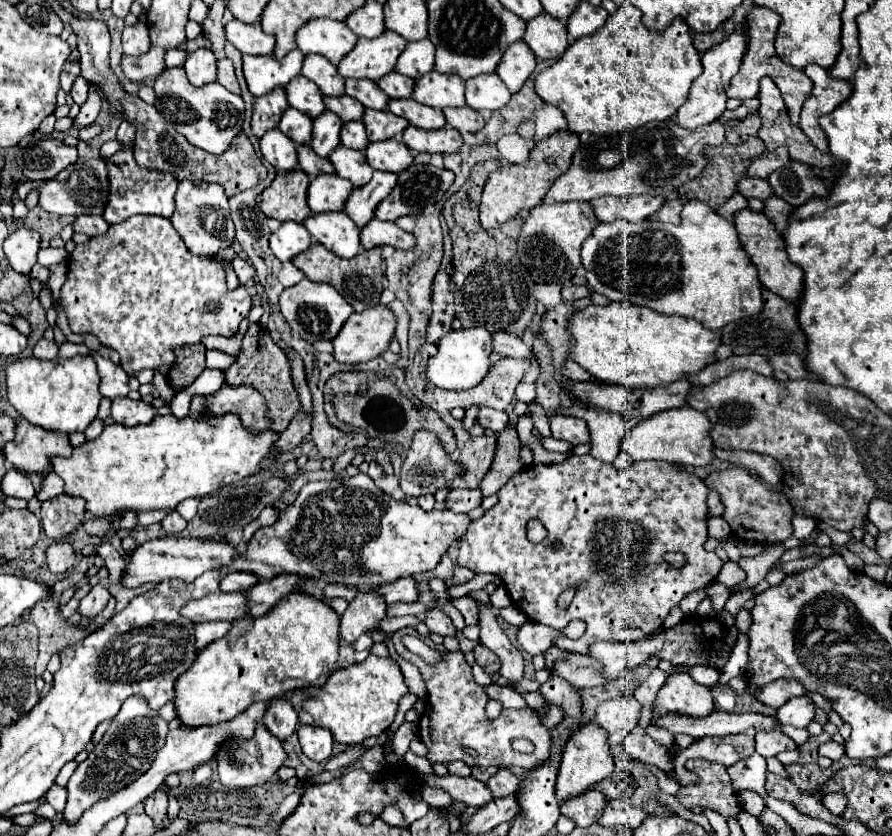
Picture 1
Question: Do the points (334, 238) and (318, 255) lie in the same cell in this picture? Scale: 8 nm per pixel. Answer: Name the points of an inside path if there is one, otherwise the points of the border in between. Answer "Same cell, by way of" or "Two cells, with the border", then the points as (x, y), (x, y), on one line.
Two cells, with the border (313, 242), (322, 244), (327, 250), (339, 256), (339, 258), (353, 258), (353, 256), (357, 256), (359, 252), (362, 252), (362, 249)

